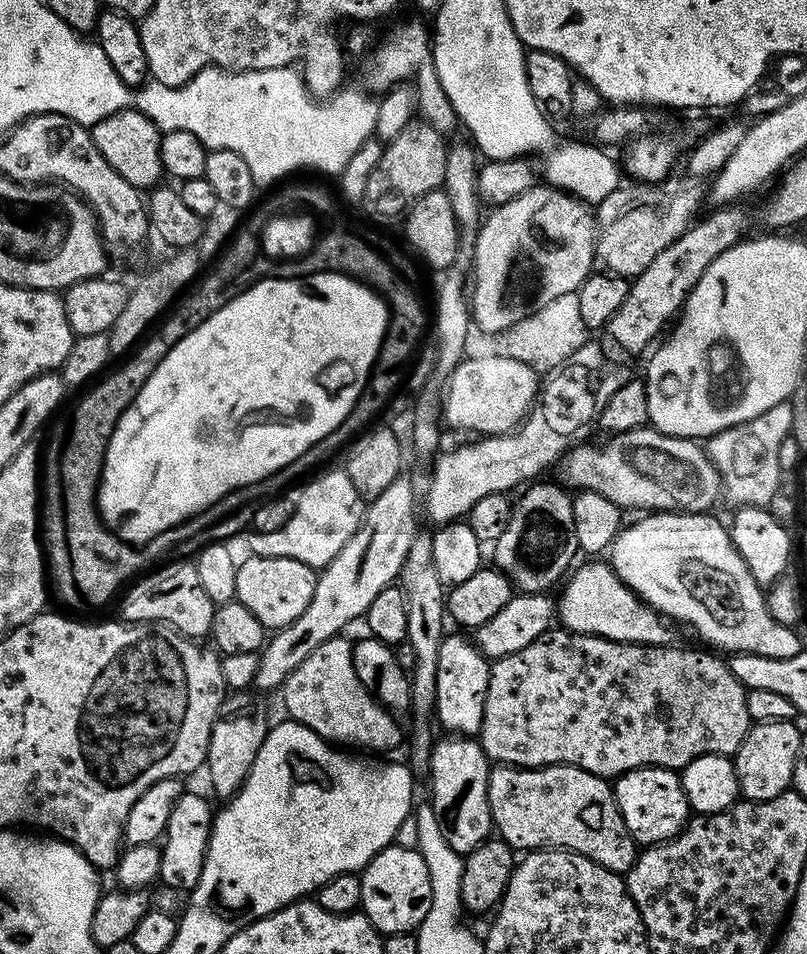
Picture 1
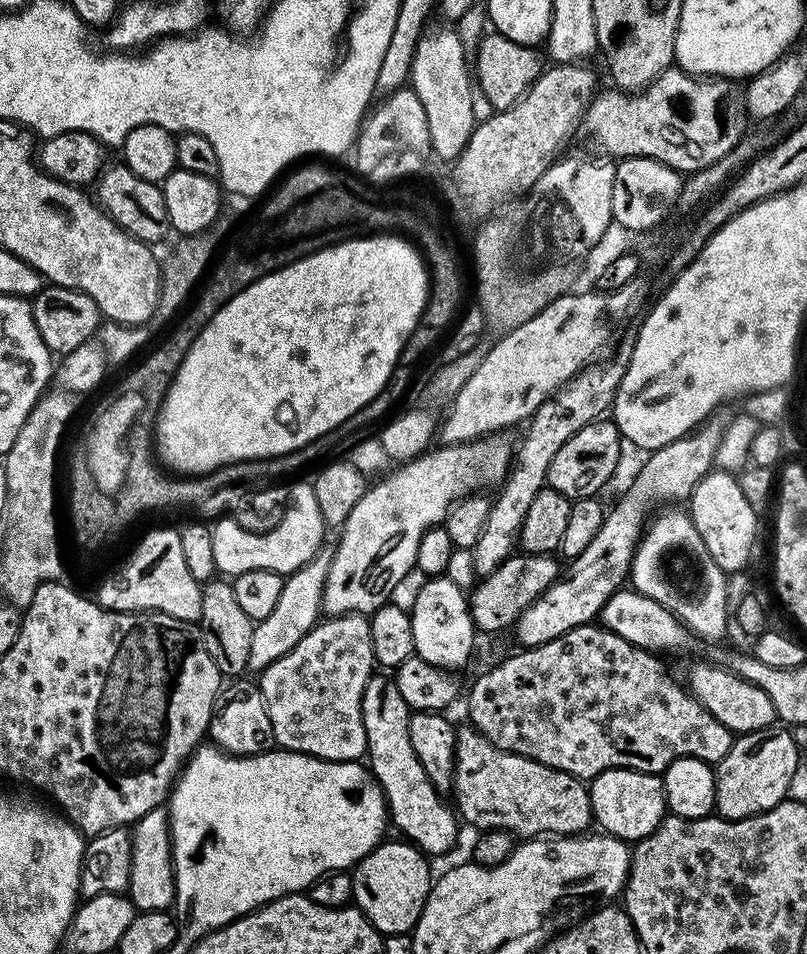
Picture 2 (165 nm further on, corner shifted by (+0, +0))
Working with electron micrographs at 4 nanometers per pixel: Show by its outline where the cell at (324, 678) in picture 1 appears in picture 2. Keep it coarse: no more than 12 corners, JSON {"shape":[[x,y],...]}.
{"shape":[[321,619],[258,683],[272,727],[360,760],[372,621]]}

